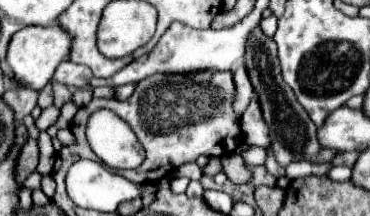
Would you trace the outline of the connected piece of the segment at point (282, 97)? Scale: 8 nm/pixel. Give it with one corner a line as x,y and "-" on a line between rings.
258,25
252,35
248,35
248,47
244,55
244,65
248,67
248,77
252,81
254,93
258,97
264,123
270,131
270,151
274,153
280,167
288,167
292,161
310,161
310,163
330,163
336,151
322,149
316,139
316,127
310,121
308,113
296,101
294,91
284,83
280,75
280,61
276,55
276,41
264,35
262,27

